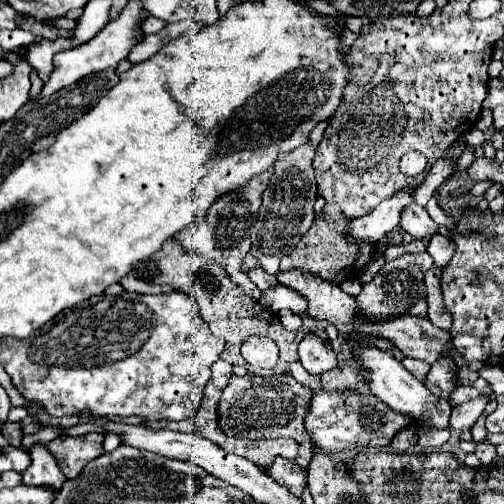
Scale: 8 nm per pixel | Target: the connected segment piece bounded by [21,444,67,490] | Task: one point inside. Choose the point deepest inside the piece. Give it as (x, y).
(43, 471)

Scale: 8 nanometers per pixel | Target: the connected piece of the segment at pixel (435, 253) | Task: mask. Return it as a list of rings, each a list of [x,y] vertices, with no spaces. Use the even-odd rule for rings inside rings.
[[[433,234],[431,242],[427,246],[427,252],[435,260],[437,268],[447,268],[449,262],[451,262],[451,258],[453,258],[453,254],[455,254],[455,242],[449,240],[443,234]]]

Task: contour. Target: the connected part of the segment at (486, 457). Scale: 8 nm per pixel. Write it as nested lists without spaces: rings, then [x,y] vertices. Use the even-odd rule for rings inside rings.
[[[479,442],[479,444],[477,444],[475,454],[477,454],[479,462],[483,462],[483,464],[489,464],[489,462],[491,462],[491,460],[497,456],[495,446],[491,446],[491,444],[487,444],[487,442]]]

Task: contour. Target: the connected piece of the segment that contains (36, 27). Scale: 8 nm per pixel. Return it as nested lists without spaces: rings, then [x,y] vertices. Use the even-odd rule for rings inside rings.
[[[21,18],[21,22],[17,22],[19,28],[25,28],[29,32],[35,34],[35,42],[41,40],[57,40],[57,38],[69,38],[71,32],[69,30],[59,30],[53,24],[41,24],[41,22],[33,22],[33,18]]]

